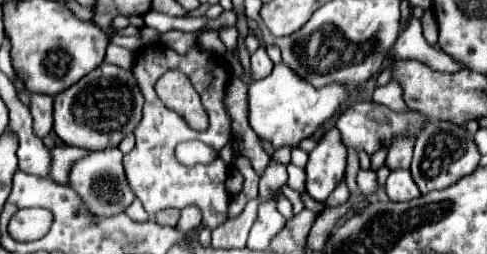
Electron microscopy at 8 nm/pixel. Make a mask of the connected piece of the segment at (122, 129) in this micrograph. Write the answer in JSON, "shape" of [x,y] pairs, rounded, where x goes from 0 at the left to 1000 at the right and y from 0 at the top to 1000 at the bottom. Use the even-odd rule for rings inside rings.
{"shape":[[[209,244],[152,339],[111,378],[111,520],[140,575],[177,591],[234,583],[292,465],[296,386],[267,276]]]}

